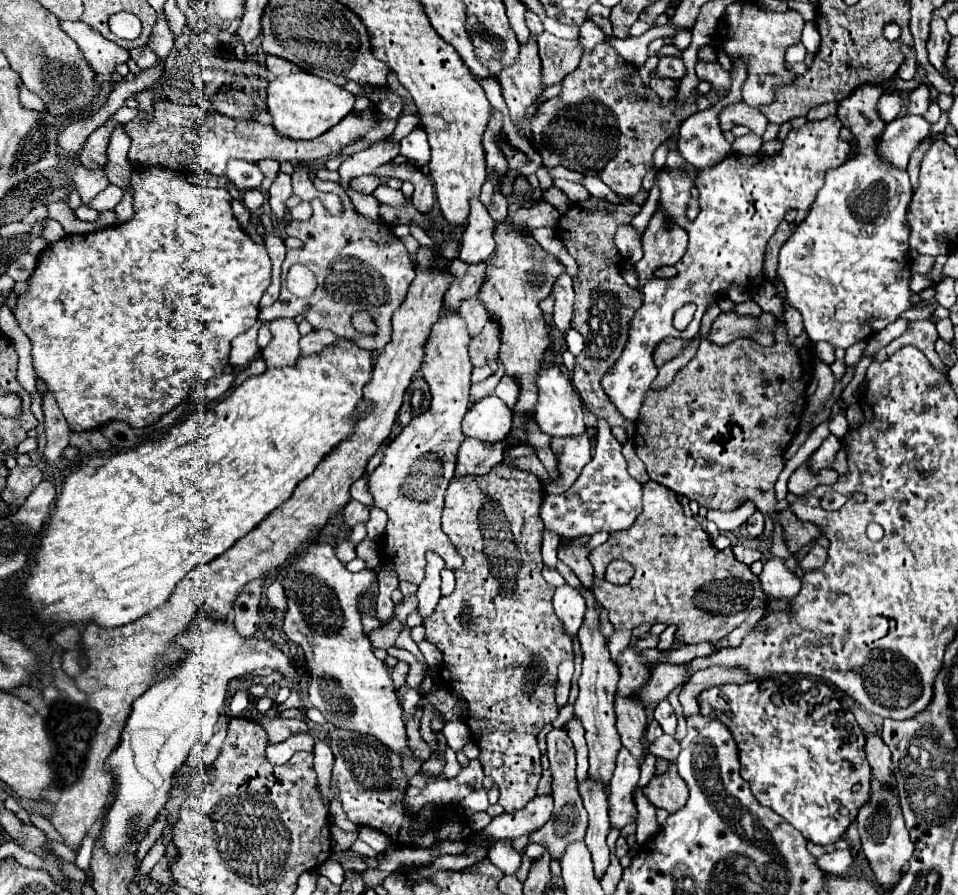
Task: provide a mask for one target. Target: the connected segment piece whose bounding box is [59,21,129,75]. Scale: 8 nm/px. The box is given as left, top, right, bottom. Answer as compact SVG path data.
M59 21L59 27L79 45L83 55L87 57L89 65L99 73L99 75L109 75L115 71L119 63L127 63L129 51L115 45L113 41L105 39L99 35L95 29L91 29L83 21Z

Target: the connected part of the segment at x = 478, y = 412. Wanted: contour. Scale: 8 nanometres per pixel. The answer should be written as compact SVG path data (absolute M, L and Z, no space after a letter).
M495 395L477 401L463 417L463 433L481 441L499 441L511 429L511 409Z

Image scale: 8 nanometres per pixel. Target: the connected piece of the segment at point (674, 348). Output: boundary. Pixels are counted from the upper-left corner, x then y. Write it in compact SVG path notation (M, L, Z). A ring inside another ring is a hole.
M665 339L663 343L659 343L659 347L655 349L655 363L661 367L661 365L665 365L667 361L671 361L671 359L675 359L677 355L681 355L683 353L683 347L687 345L689 341L685 341L685 339Z

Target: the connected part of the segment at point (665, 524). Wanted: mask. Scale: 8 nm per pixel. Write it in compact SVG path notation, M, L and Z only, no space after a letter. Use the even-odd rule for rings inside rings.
M647 481L643 485L643 511L637 521L625 531L611 533L601 547L589 553L589 561L593 563L597 577L593 595L609 611L609 619L619 631L631 631L633 627L643 623L663 623L675 625L675 639L687 645L695 645L701 641L717 643L733 629L737 629L753 609L765 607L769 603L769 595L763 591L759 575L755 575L749 565L737 561L731 547L723 551L715 549L699 521L685 517L683 505L677 501L677 495L655 481ZM613 559L625 559L633 565L635 575L627 585L613 585L605 581L605 569Z

